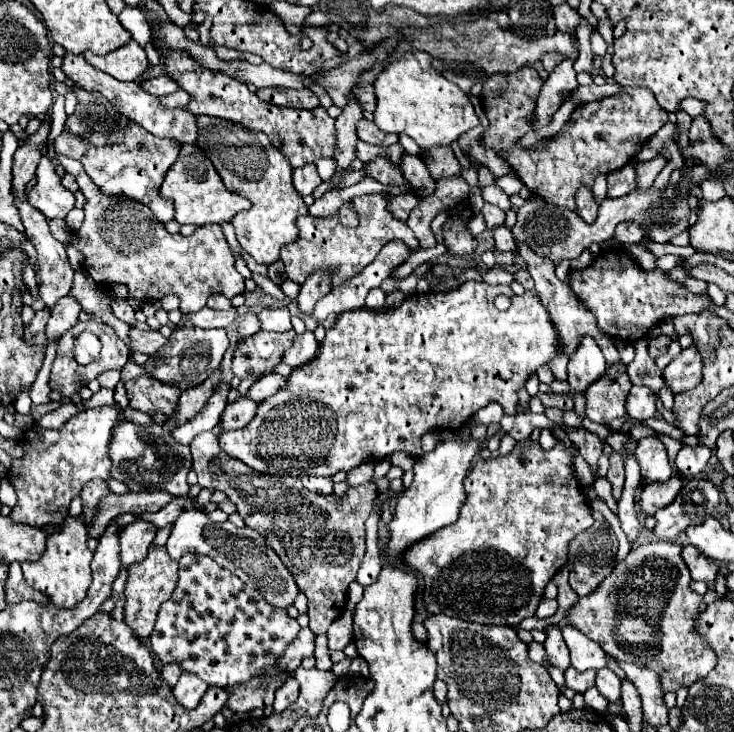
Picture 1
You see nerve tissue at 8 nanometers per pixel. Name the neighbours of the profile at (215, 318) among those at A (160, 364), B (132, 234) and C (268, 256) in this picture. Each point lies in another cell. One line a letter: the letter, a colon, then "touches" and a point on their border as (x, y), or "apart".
A: touches (210, 328)
B: touches (197, 311)
C: apart

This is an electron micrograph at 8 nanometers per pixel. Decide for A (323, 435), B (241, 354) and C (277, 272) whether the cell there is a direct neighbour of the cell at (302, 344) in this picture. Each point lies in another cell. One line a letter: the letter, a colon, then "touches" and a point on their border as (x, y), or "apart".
A: touches (311, 359)
B: touches (288, 348)
C: apart

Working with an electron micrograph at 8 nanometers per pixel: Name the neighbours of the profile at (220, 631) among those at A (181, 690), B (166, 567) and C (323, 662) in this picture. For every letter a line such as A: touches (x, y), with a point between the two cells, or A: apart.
A: touches (197, 676)
B: touches (167, 599)
C: apart

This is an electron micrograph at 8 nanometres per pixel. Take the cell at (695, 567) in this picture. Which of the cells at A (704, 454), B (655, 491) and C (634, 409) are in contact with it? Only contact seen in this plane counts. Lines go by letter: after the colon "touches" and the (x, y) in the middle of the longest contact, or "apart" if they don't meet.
A: apart
B: apart
C: apart

